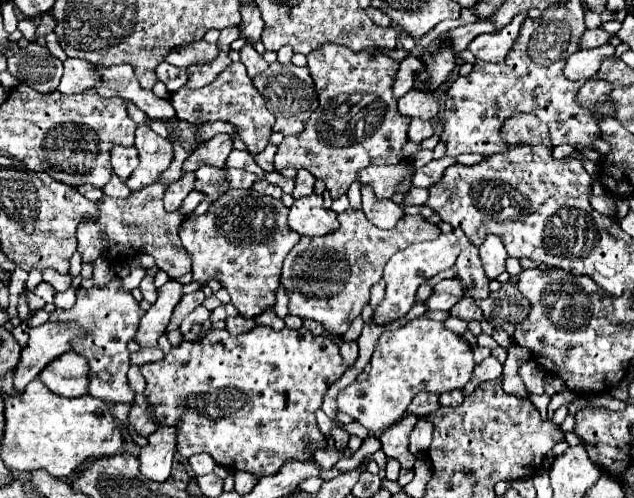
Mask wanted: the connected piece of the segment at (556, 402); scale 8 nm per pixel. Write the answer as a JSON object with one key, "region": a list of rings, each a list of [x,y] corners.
{"region":[[[569,390],[556,393],[548,406],[547,416],[548,420],[552,420],[555,411],[562,405],[569,405],[576,399],[576,394]]]}

